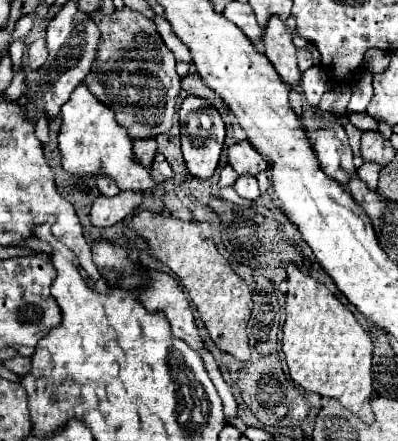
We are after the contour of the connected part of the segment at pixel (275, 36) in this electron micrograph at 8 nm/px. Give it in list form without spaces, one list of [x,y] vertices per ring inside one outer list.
[[[272,17],[268,21],[262,43],[264,43],[262,53],[270,59],[270,63],[278,71],[280,79],[290,87],[298,85],[302,73],[296,65],[296,47],[294,47],[292,37],[288,35],[286,25],[280,17]]]

